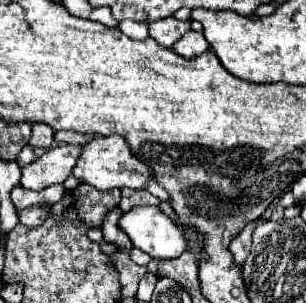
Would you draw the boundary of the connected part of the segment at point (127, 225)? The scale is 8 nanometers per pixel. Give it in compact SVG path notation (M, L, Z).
M134 207L132 211L124 213L120 219L120 227L130 235L134 241L134 247L142 249L144 253L152 255L154 259L176 259L188 249L188 241L194 241L198 237L196 227L188 229L182 223L170 219L164 215L158 207Z

